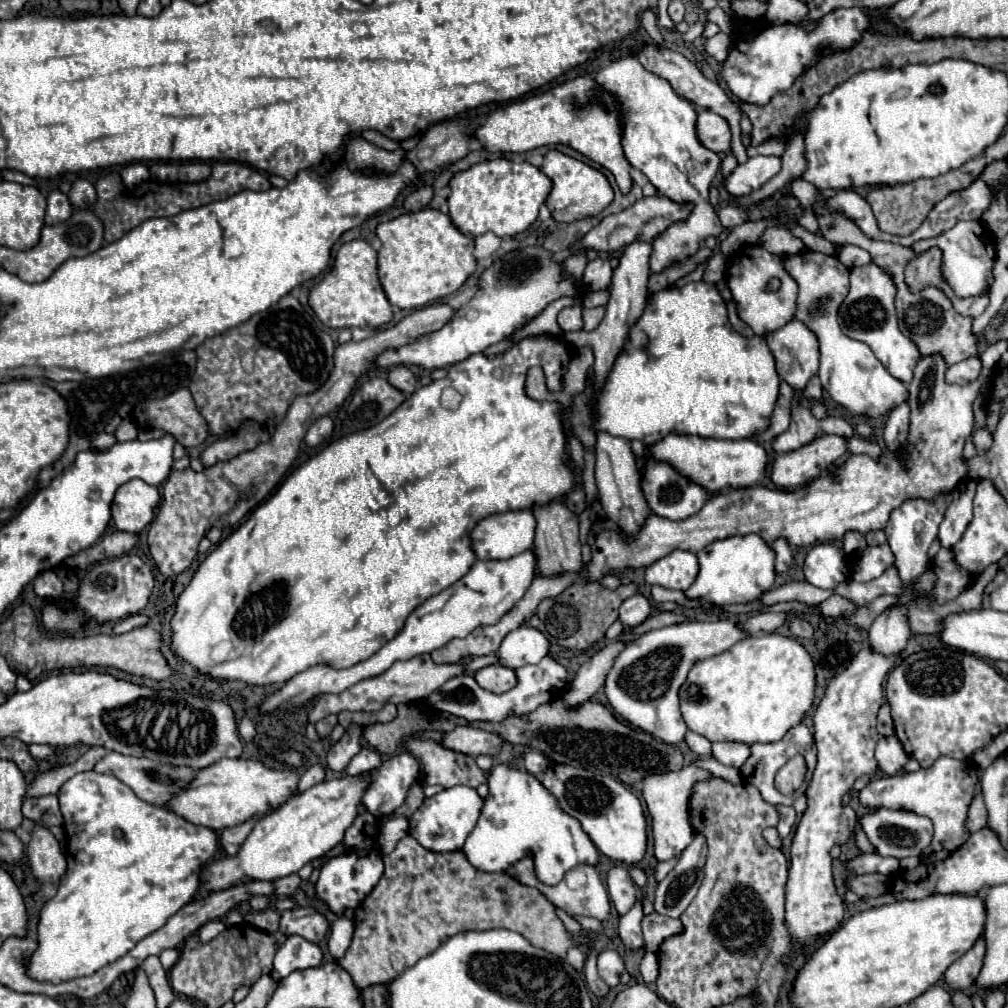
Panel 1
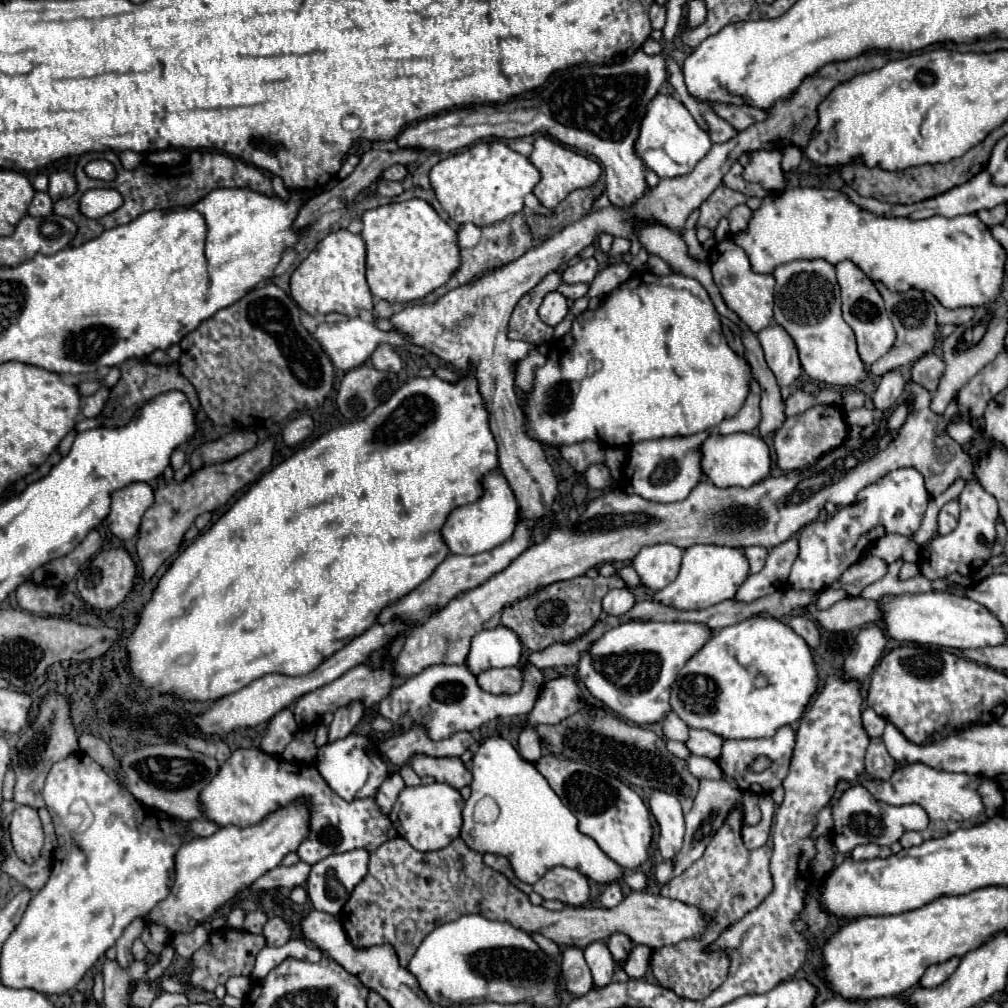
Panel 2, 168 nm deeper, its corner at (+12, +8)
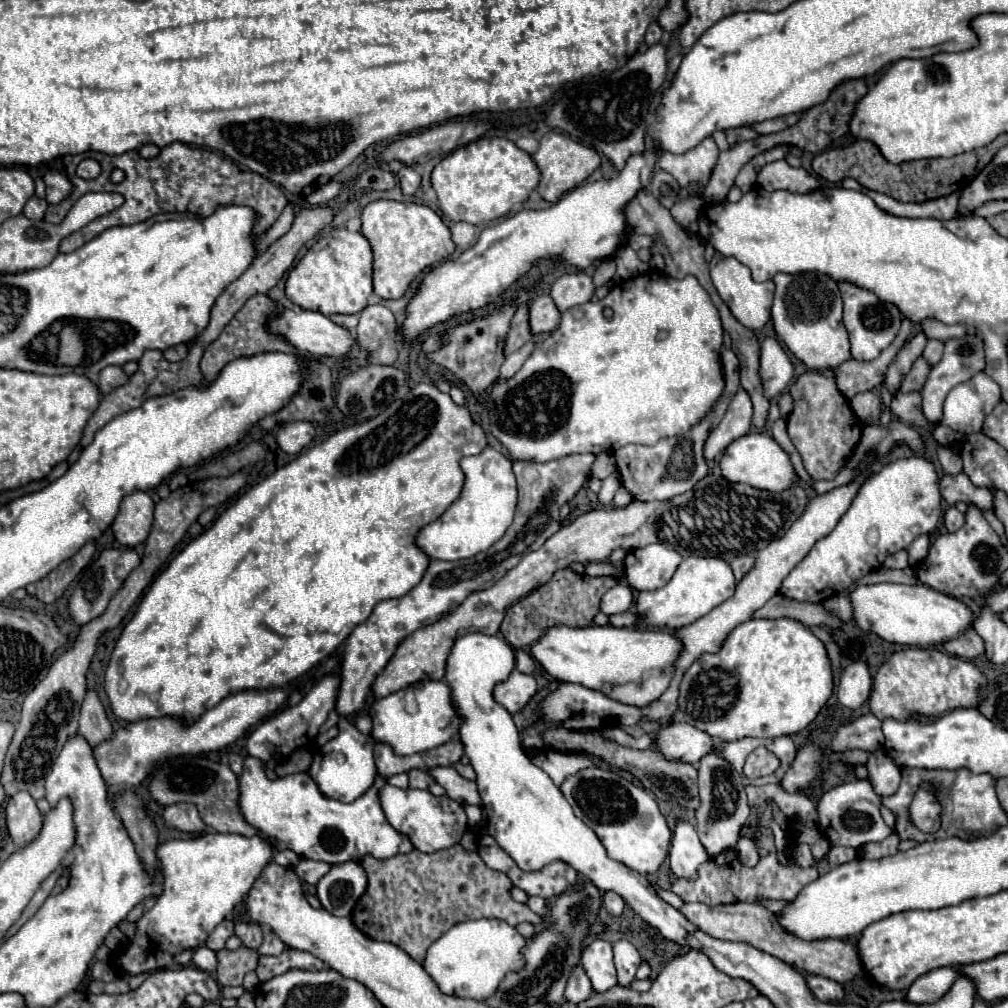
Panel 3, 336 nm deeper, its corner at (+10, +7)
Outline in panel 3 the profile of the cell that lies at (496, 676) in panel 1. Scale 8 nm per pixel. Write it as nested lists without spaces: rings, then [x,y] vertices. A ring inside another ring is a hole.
[[[513,669],[505,681],[495,685],[493,699],[509,713],[517,713],[535,695],[535,689],[537,689],[537,683],[533,675],[525,675]]]

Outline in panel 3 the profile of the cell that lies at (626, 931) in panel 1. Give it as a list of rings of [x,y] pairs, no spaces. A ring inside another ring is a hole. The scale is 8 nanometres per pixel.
[[[625,939],[613,943],[613,953],[615,953],[615,969],[617,969],[619,985],[629,985],[635,979],[635,971],[641,963],[641,955]]]

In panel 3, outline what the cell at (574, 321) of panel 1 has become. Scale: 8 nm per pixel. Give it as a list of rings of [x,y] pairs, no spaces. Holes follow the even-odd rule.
[[[539,295],[531,301],[529,309],[529,323],[533,333],[553,333],[559,327],[561,313],[553,303],[551,295]]]

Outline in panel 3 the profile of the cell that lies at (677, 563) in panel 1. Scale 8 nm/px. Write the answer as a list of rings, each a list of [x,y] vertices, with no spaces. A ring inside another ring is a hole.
[[[661,543],[647,545],[645,549],[637,549],[637,551],[627,553],[627,557],[625,557],[625,579],[637,591],[653,591],[653,589],[659,589],[659,587],[663,587],[663,585],[669,583],[669,579],[677,571],[681,559],[683,557],[675,549],[667,549]]]

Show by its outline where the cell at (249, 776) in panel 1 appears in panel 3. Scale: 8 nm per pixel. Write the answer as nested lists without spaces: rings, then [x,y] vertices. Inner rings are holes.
[[[245,757],[243,773],[239,775],[239,811],[243,819],[267,835],[295,851],[299,857],[343,863],[361,861],[365,855],[387,859],[399,853],[409,853],[409,837],[395,831],[381,809],[379,791],[387,783],[385,777],[377,777],[373,787],[353,803],[341,803],[321,793],[309,773],[291,773],[277,779],[267,779],[263,761],[257,757]]]

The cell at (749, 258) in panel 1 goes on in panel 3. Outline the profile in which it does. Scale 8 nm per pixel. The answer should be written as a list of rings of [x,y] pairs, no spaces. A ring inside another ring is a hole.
[[[715,253],[711,259],[711,279],[719,297],[727,303],[727,307],[741,325],[745,325],[751,331],[761,331],[765,327],[765,323],[771,319],[771,301],[775,291],[773,281],[765,281],[765,283],[753,281],[747,265],[739,263],[735,257],[723,257],[721,253]]]

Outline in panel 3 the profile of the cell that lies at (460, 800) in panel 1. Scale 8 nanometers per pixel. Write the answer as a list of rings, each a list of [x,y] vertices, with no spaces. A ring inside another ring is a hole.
[[[385,785],[381,789],[381,807],[385,811],[387,821],[403,835],[411,839],[415,849],[423,853],[435,853],[441,849],[449,849],[461,841],[467,833],[467,815],[461,803],[451,797],[435,797],[427,789],[399,789],[393,785]]]

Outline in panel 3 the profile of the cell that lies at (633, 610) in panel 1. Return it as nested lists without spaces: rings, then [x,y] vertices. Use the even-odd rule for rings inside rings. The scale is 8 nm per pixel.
[[[619,583],[617,587],[609,589],[601,599],[601,611],[605,615],[625,613],[631,607],[633,607],[633,593],[631,593],[631,587],[625,583]]]

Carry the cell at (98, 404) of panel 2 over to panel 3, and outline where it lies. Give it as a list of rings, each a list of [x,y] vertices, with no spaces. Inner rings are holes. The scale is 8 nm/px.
[[[107,367],[107,369],[103,369],[103,371],[99,373],[99,383],[97,383],[97,387],[99,387],[101,395],[107,395],[107,393],[111,393],[115,387],[125,385],[125,383],[127,383],[127,375],[123,373],[121,367]]]

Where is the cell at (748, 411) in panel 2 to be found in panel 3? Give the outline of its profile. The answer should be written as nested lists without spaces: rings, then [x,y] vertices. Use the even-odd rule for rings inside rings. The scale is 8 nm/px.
[[[739,389],[735,397],[731,399],[727,413],[723,421],[709,433],[705,441],[705,457],[707,461],[717,459],[723,449],[737,437],[743,437],[751,429],[751,415],[753,415],[753,405],[751,397],[745,389]]]

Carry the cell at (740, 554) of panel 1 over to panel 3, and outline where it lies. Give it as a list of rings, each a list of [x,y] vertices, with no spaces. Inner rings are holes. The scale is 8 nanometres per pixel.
[[[685,557],[675,571],[673,579],[655,591],[639,593],[637,597],[637,609],[639,613],[647,613],[647,621],[651,625],[647,627],[685,627],[697,621],[699,617],[707,615],[711,609],[733,597],[735,593],[735,575],[727,561],[719,557]]]

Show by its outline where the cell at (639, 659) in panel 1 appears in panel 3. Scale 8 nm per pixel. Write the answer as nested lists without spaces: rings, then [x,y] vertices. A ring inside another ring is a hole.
[[[613,625],[547,629],[547,633],[535,645],[531,645],[531,655],[555,679],[597,689],[611,699],[635,707],[647,707],[667,691],[675,675],[675,661],[681,651],[683,641],[669,631],[645,627],[617,629]],[[631,683],[635,683],[639,691],[631,691]]]

